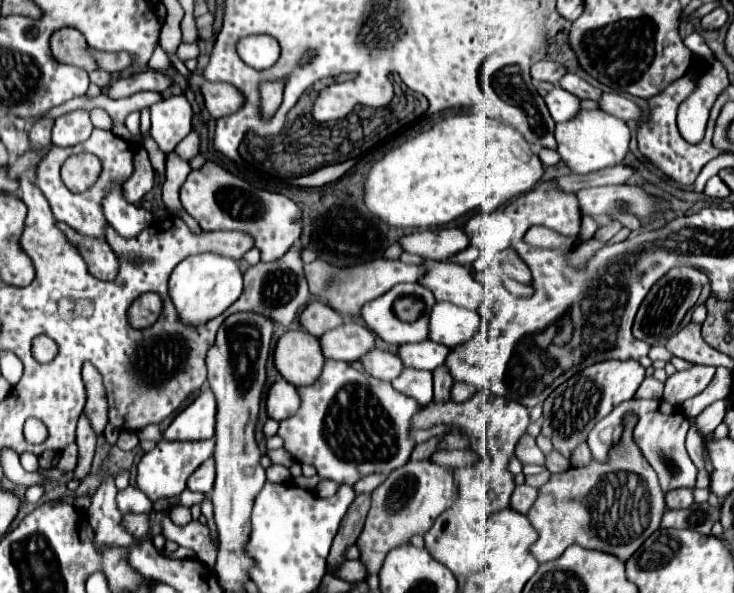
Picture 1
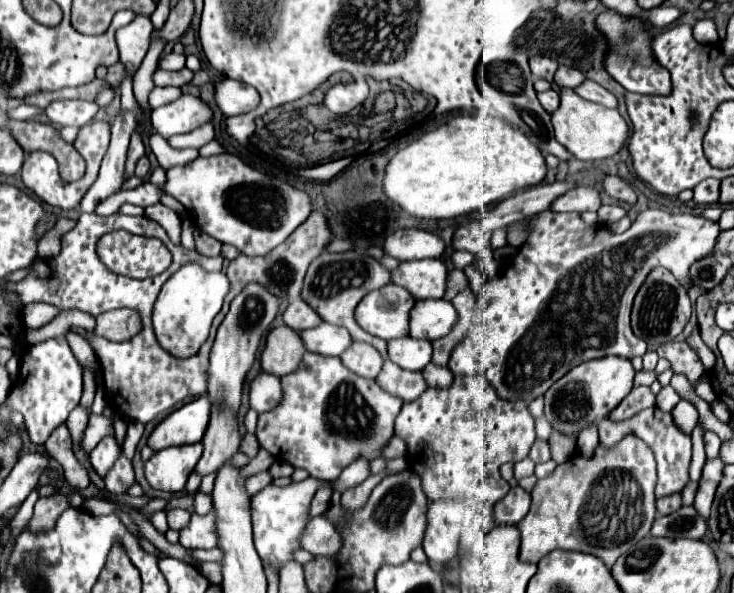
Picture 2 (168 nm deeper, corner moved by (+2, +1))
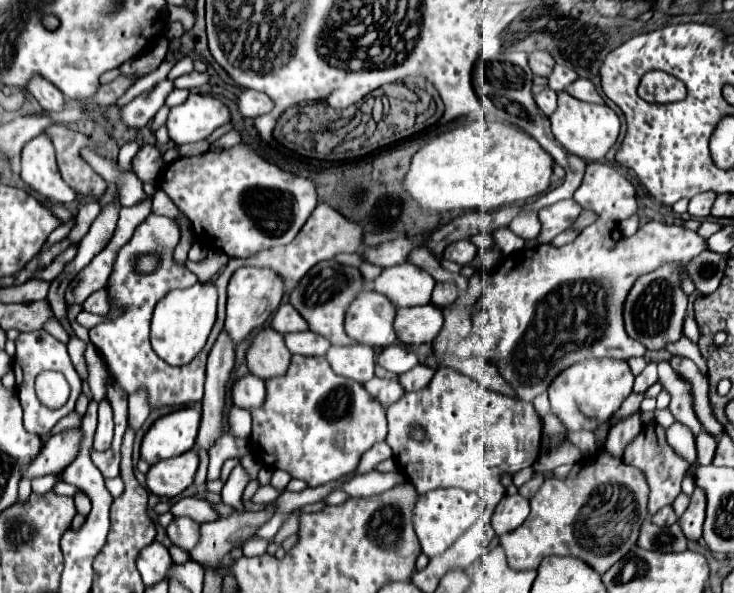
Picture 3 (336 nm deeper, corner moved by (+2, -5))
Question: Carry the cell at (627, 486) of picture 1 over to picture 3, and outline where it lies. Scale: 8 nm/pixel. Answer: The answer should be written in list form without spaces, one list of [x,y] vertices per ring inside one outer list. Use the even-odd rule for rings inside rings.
[[[601,450],[593,458],[577,462],[573,468],[577,470],[571,472],[565,480],[547,478],[539,492],[531,498],[531,514],[523,522],[523,526],[499,538],[499,544],[505,550],[507,562],[513,570],[537,570],[543,558],[555,554],[579,558],[587,562],[595,572],[605,574],[609,566],[621,560],[637,544],[639,528],[647,520],[649,486],[645,482],[645,476],[637,468],[625,466],[621,460],[613,458],[605,450]]]

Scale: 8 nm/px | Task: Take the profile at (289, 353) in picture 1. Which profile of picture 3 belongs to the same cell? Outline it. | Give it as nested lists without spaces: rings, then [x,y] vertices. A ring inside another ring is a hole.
[[[263,328],[257,332],[245,356],[249,372],[263,380],[285,374],[291,354],[283,344],[283,336],[273,328]]]

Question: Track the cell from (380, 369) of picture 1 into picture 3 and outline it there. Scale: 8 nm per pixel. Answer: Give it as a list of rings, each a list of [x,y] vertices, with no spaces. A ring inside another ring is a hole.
[[[353,344],[353,346],[331,346],[327,350],[327,360],[335,374],[367,382],[373,378],[375,370],[375,352],[367,344]]]

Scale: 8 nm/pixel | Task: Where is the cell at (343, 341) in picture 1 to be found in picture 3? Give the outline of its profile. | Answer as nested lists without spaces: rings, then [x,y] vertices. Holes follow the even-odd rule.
[[[305,330],[305,332],[291,332],[285,334],[285,346],[291,354],[301,354],[301,356],[325,356],[329,350],[329,340],[321,338],[319,334]]]

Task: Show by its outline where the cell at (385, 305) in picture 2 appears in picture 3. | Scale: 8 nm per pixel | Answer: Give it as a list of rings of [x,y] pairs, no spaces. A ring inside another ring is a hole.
[[[361,290],[345,312],[345,332],[361,344],[385,348],[397,342],[393,318],[395,308],[389,298],[373,290]]]

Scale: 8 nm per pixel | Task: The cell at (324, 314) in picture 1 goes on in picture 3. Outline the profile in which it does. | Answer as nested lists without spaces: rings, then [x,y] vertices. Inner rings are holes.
[[[281,304],[277,308],[277,312],[273,314],[273,320],[271,320],[271,328],[275,328],[277,332],[281,334],[287,334],[287,332],[301,332],[301,330],[307,330],[307,322],[301,318],[301,314],[289,304]]]

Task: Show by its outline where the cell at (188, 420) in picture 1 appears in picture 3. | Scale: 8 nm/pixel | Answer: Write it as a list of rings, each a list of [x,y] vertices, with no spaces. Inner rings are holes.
[[[181,408],[157,418],[141,442],[141,460],[155,464],[179,456],[195,446],[201,414],[195,408]]]

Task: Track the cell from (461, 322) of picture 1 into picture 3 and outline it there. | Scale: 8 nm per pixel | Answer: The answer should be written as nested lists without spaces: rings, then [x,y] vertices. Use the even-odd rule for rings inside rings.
[[[433,304],[397,308],[393,328],[403,344],[431,344],[443,328],[443,314]]]

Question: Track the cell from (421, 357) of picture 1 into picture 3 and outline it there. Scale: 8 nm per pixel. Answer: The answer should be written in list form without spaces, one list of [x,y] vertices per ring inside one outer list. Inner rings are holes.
[[[391,344],[391,346],[387,346],[387,348],[381,350],[381,354],[377,356],[377,364],[383,366],[385,370],[389,370],[389,372],[393,372],[393,374],[399,376],[399,374],[411,370],[413,366],[417,366],[419,360],[417,360],[417,356],[415,356],[411,350],[407,350],[405,346],[401,346],[401,344]]]

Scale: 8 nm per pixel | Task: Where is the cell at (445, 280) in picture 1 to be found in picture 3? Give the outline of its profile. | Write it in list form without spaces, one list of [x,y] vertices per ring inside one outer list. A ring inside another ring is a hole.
[[[409,262],[385,268],[375,278],[375,290],[391,300],[393,306],[421,306],[431,302],[435,280],[423,268]]]

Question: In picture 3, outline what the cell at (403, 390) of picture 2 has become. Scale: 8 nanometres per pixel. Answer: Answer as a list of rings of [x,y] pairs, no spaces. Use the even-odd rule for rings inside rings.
[[[371,378],[369,382],[363,384],[365,390],[377,398],[383,406],[389,406],[393,402],[397,402],[401,398],[401,394],[405,394],[403,386],[399,382],[393,382],[393,380],[385,380],[385,378]]]

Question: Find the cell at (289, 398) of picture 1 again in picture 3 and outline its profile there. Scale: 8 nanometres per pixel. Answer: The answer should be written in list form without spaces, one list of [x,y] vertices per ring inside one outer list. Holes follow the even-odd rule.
[[[253,374],[235,380],[235,384],[231,386],[231,400],[235,406],[245,410],[251,410],[253,406],[261,406],[261,402],[265,400],[265,380]]]

